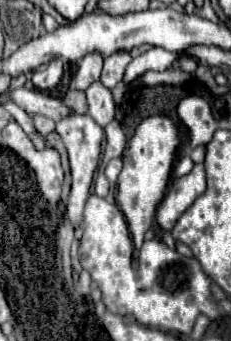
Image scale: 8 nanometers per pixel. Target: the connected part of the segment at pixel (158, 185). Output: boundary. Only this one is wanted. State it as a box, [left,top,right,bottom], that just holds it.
[117,115,181,249]

